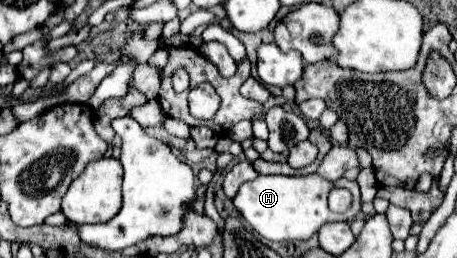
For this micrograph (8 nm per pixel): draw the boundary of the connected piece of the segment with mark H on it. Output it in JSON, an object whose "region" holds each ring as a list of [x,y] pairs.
{"region":[[[317,173],[307,177],[287,177],[287,175],[259,175],[253,181],[247,181],[239,187],[233,205],[243,215],[243,219],[265,239],[269,241],[293,241],[293,239],[309,239],[319,231],[321,225],[329,221],[353,221],[353,217],[361,211],[359,201],[359,183],[341,177],[339,187],[345,187],[353,195],[353,203],[349,211],[333,215],[327,207],[327,197],[331,191],[331,183],[319,177]]]}

